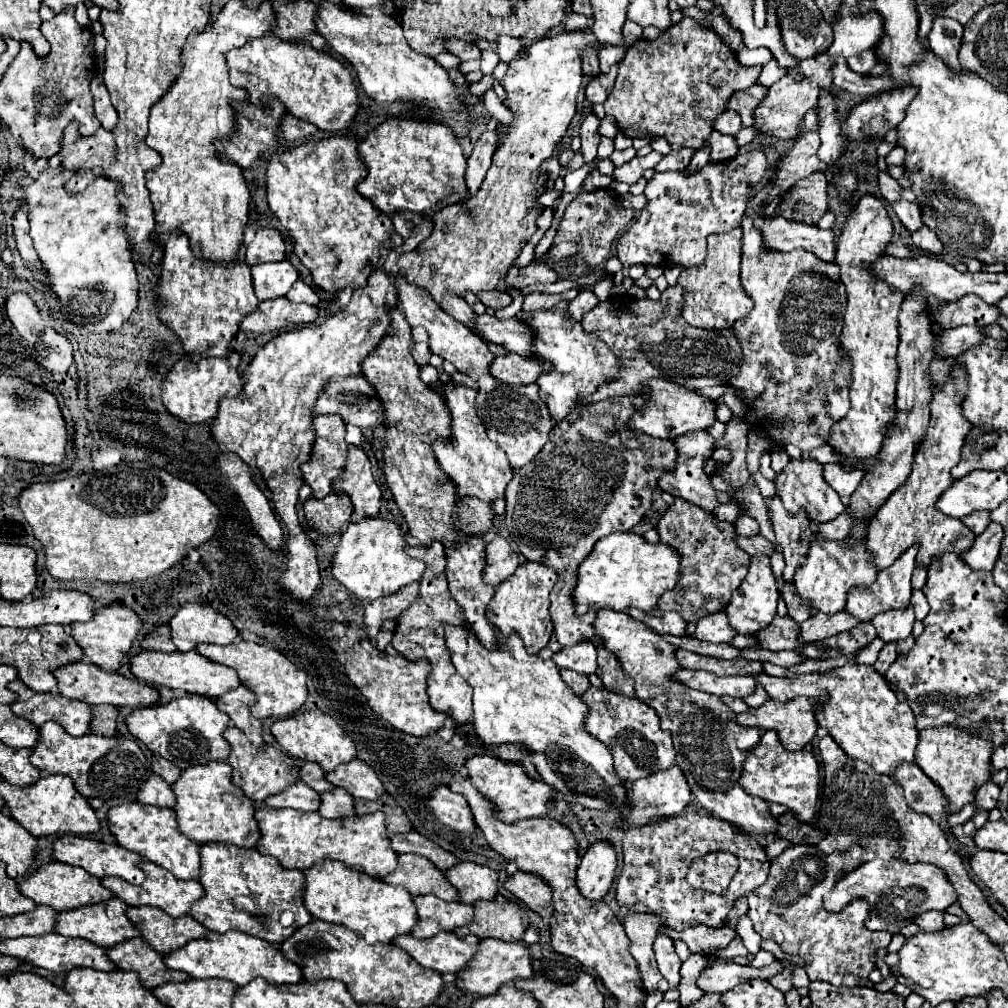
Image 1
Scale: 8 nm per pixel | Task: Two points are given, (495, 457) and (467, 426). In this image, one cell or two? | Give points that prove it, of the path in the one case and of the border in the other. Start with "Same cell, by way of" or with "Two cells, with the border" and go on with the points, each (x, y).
Same cell, by way of (474, 444)

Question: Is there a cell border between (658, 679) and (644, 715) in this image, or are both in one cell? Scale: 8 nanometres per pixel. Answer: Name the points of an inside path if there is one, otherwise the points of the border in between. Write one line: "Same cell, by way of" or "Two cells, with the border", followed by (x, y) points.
Two cells, with the border (637, 697), (641, 702), (645, 702), (645, 704), (648, 704), (657, 711), (661, 728), (671, 733), (674, 749), (676, 750), (676, 765)

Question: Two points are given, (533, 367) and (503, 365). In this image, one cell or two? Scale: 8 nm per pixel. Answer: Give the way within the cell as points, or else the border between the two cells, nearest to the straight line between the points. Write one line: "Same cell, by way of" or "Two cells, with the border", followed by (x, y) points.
Same cell, by way of (518, 365)

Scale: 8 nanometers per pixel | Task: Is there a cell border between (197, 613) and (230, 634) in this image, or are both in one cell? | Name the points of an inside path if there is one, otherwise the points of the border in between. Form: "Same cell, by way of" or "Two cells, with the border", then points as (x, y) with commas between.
Same cell, by way of (217, 631)

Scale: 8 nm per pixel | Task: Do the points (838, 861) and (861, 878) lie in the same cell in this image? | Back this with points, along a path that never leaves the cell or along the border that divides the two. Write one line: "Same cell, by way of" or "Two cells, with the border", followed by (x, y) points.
Two cells, with the border (861, 862), (857, 869), (842, 877), (833, 886), (833, 889), (828, 894), (825, 894), (823, 899)

